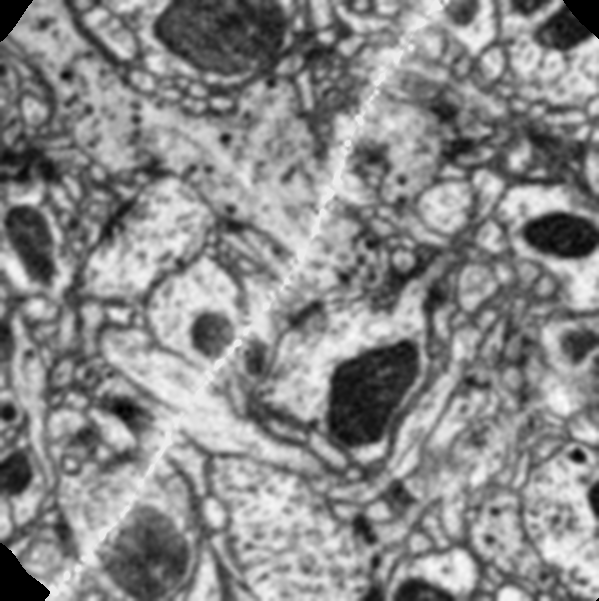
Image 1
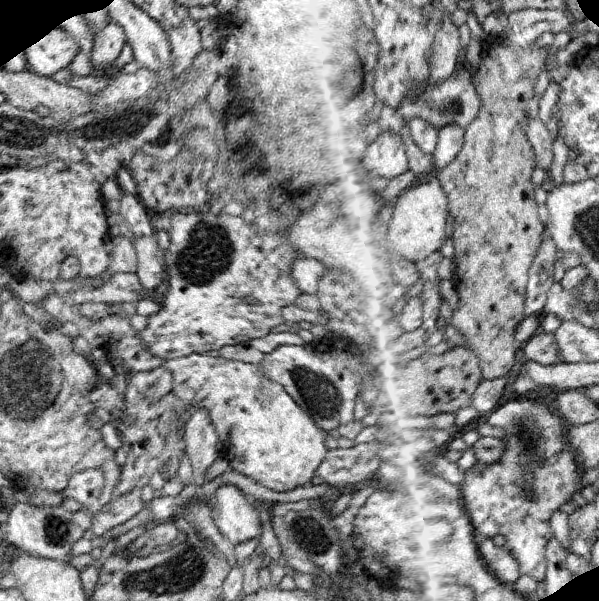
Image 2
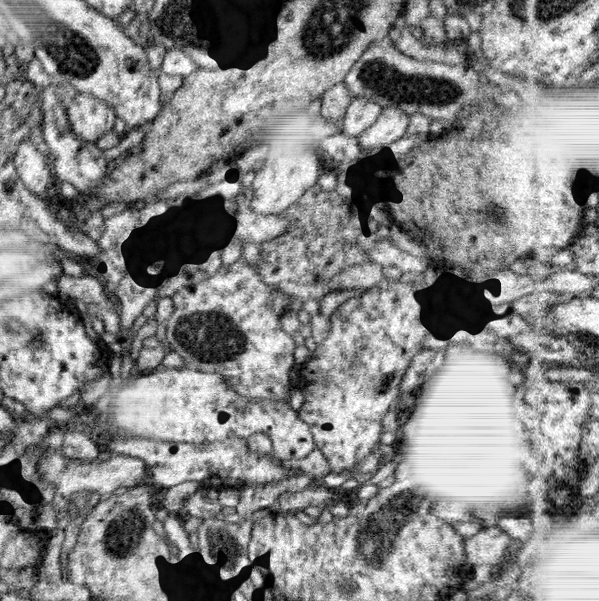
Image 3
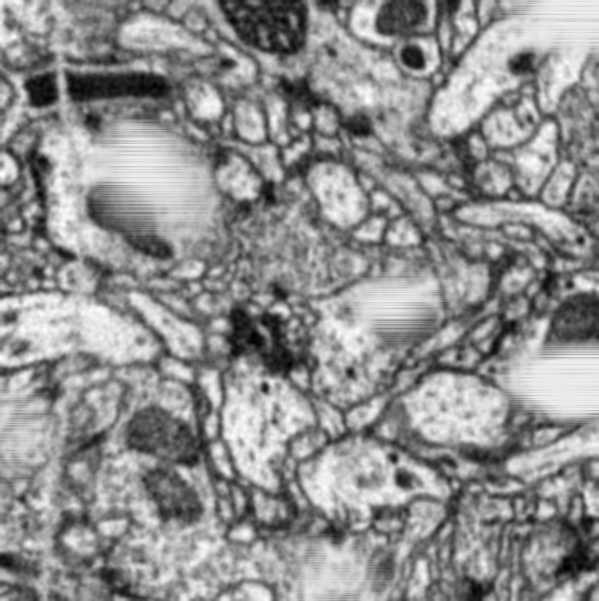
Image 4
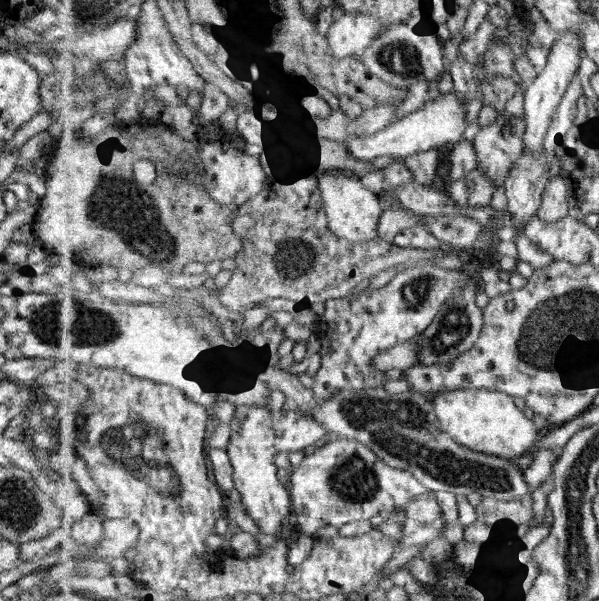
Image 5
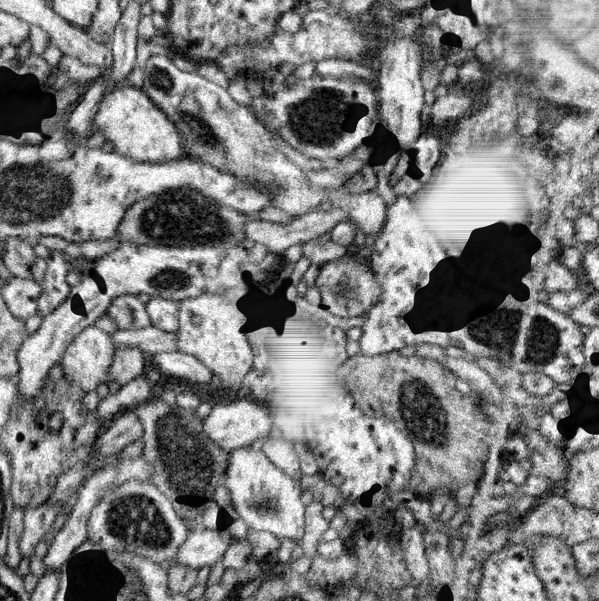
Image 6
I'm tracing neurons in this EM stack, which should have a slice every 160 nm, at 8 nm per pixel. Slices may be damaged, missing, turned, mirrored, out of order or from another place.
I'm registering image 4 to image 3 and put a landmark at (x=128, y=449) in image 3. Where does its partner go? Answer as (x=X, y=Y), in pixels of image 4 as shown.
(x=475, y=448)

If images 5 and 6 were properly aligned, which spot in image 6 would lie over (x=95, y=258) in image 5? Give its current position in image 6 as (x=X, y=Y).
(x=479, y=393)

